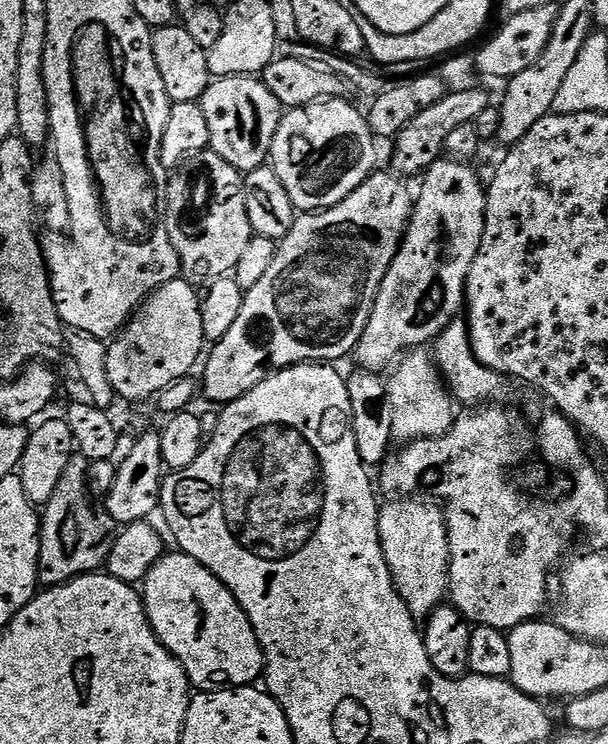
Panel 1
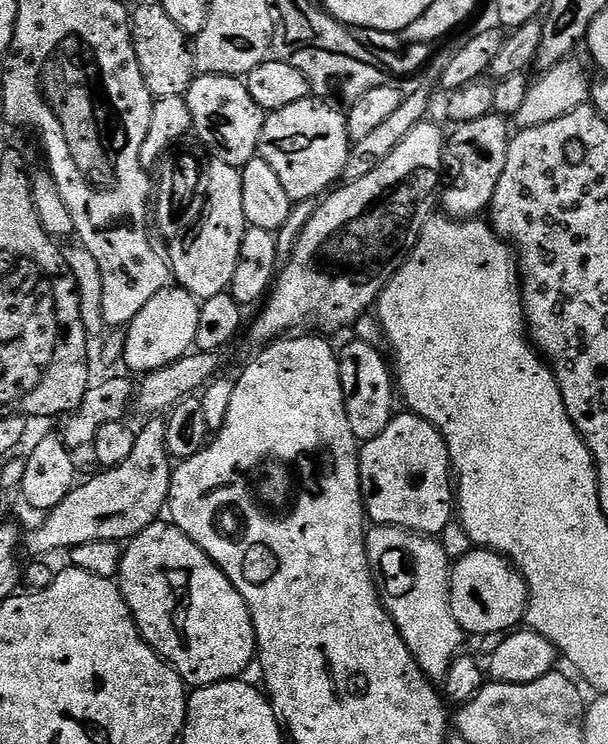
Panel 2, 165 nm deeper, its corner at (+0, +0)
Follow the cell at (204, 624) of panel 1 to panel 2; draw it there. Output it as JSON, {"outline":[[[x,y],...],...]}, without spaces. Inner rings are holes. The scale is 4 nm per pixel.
{"outline":[[[157,522],[127,541],[120,557],[118,583],[140,635],[176,669],[185,685],[198,689],[221,684],[224,680],[243,677],[251,664],[253,667],[258,656],[256,631],[247,602],[234,590],[230,578],[222,574],[220,567],[175,524]]]}

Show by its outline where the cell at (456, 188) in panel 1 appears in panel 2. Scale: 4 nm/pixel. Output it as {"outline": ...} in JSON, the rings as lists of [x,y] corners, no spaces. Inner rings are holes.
{"outline":[[[491,115],[478,118],[478,122],[466,122],[455,129],[456,133],[446,140],[446,168],[452,171],[452,185],[442,192],[442,208],[452,218],[476,218],[480,211],[487,209],[494,198],[498,178],[506,170],[508,153],[509,121],[503,116]],[[448,188],[448,189],[447,189]]]}

